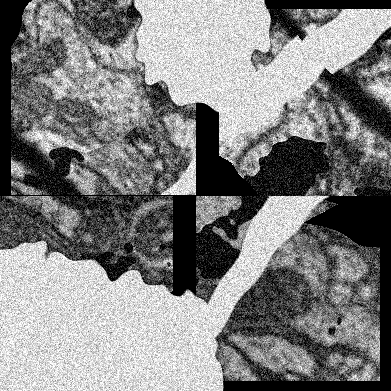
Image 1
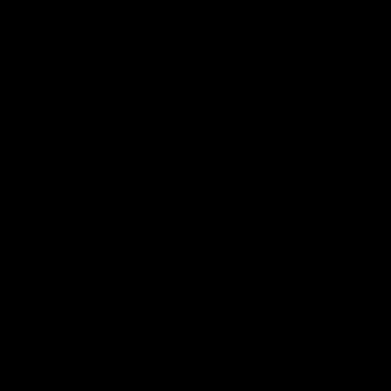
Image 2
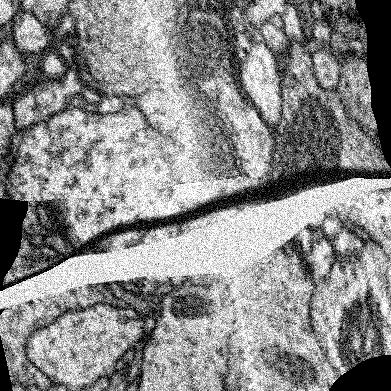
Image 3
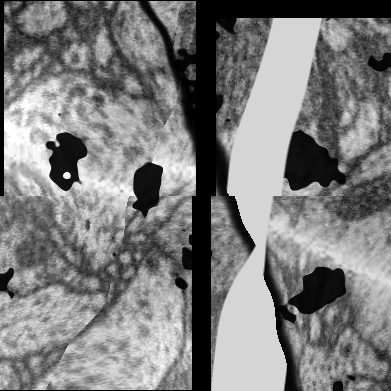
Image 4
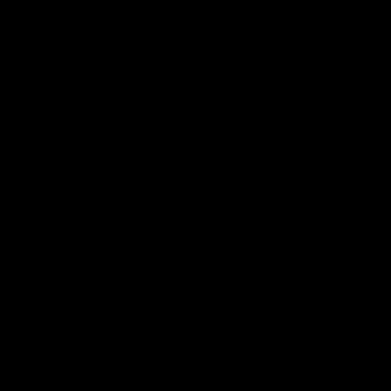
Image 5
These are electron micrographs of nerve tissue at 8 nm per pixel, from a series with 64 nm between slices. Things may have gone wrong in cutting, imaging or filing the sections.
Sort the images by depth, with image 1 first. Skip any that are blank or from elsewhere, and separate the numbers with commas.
1, 3, 4

